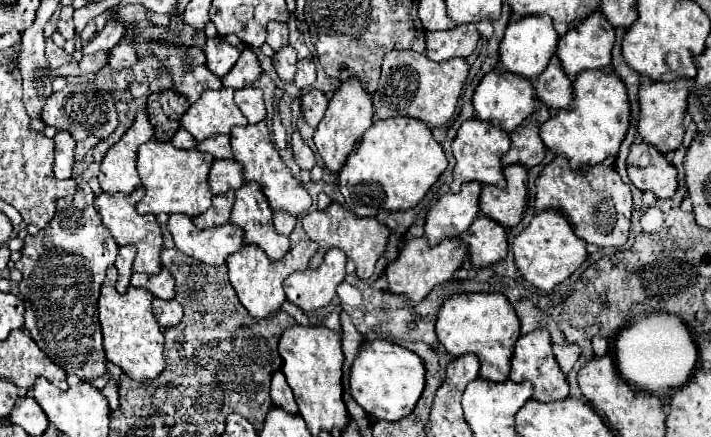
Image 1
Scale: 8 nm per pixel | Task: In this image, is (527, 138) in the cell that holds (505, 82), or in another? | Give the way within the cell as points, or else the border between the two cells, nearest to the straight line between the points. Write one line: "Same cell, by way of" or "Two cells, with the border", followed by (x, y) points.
Two cells, with the border (509, 133), (524, 123), (530, 115), (533, 115), (537, 108)

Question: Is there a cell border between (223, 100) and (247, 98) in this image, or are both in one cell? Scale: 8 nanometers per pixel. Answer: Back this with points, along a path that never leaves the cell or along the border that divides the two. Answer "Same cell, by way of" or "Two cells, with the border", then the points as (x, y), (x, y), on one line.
Two cells, with the border (236, 91), (234, 99), (237, 106), (241, 109), (243, 116), (247, 119), (248, 125)

